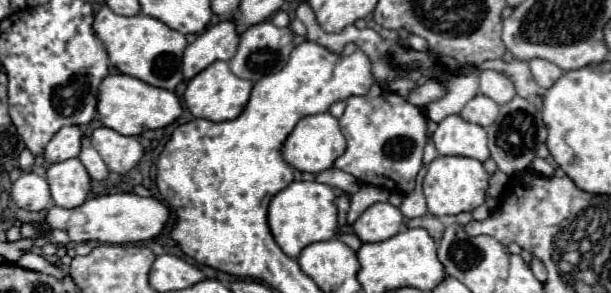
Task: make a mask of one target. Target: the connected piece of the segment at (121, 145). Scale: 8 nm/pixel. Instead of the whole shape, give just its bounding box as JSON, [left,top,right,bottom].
[92,128,142,174]

